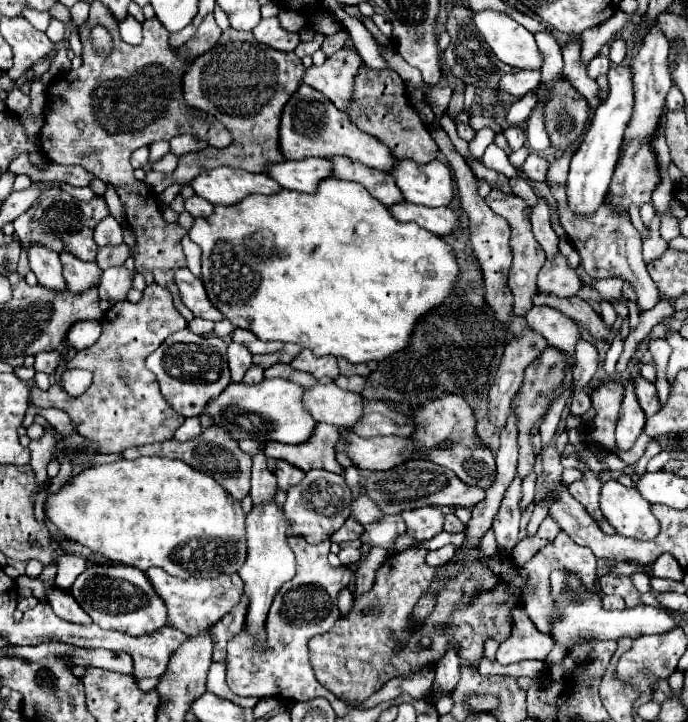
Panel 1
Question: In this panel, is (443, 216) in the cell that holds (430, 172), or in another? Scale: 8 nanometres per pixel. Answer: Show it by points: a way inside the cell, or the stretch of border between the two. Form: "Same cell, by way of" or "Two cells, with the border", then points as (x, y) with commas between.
Two cells, with the border (404, 200), (407, 200), (409, 203), (415, 205), (424, 205), (425, 207), (432, 208), (449, 206)

